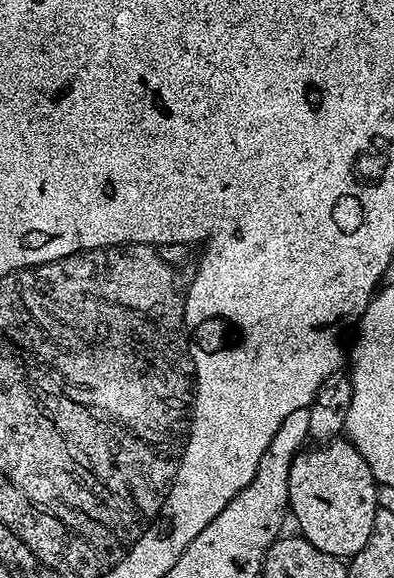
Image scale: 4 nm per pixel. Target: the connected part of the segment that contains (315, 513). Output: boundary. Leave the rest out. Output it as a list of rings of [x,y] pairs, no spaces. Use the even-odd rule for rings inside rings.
[[[346,438],[333,439],[322,445],[315,445],[312,451],[303,449],[296,455],[289,469],[287,490],[289,515],[299,522],[297,531],[300,536],[308,539],[323,553],[333,554],[347,561],[361,550],[365,541],[369,541],[369,533],[373,529],[373,517],[377,510],[375,490],[377,484],[369,465],[365,465],[365,457],[361,457],[361,453],[357,453],[357,449],[352,443],[348,443]]]

